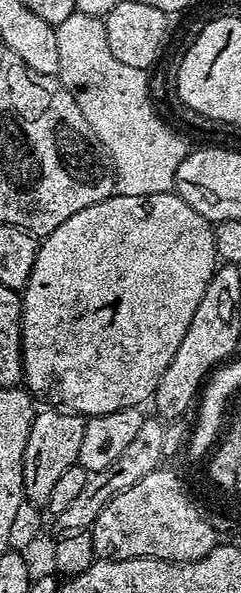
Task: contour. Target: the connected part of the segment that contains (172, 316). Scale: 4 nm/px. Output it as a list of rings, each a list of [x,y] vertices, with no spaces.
[[[116,192],[112,197],[88,208],[80,208],[76,216],[68,216],[68,220],[64,220],[56,232],[47,234],[39,241],[36,264],[32,264],[32,276],[28,276],[28,284],[20,292],[22,377],[25,389],[35,399],[43,398],[51,407],[83,416],[107,414],[133,406],[141,407],[142,402],[149,403],[155,388],[160,384],[160,376],[164,376],[164,368],[172,364],[172,356],[176,356],[176,348],[180,348],[180,340],[184,340],[184,332],[188,332],[188,324],[192,324],[192,312],[196,312],[196,304],[200,304],[200,296],[204,296],[204,288],[208,288],[208,280],[212,280],[215,269],[214,226],[176,192],[152,196],[124,196]]]

